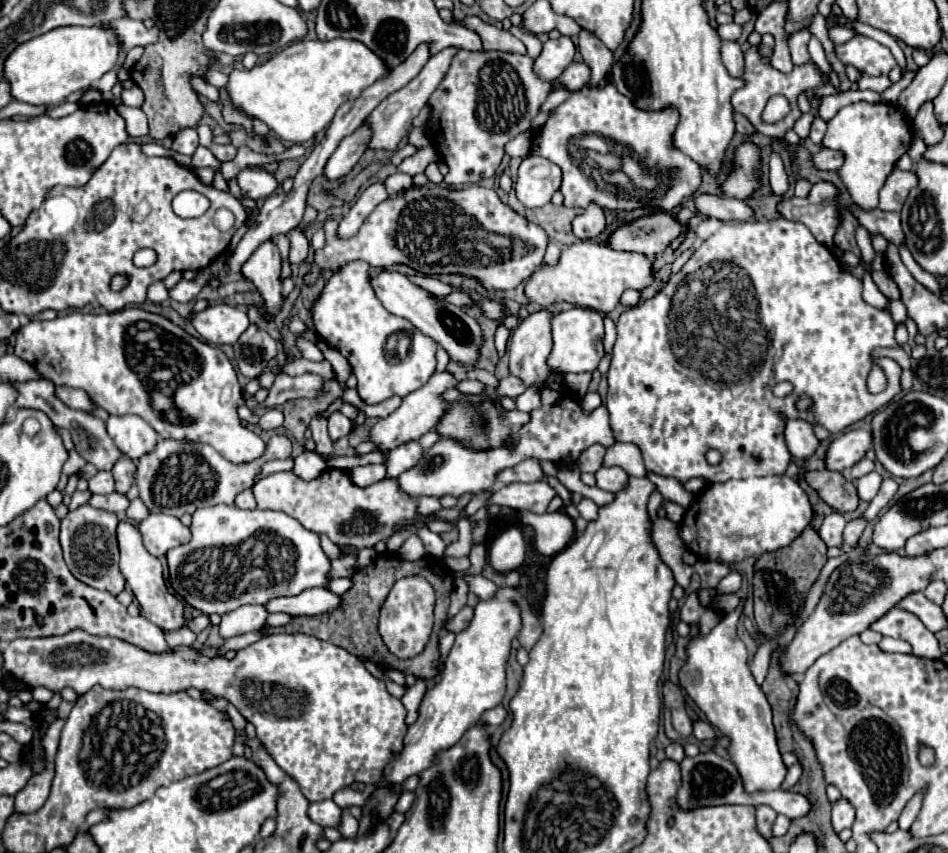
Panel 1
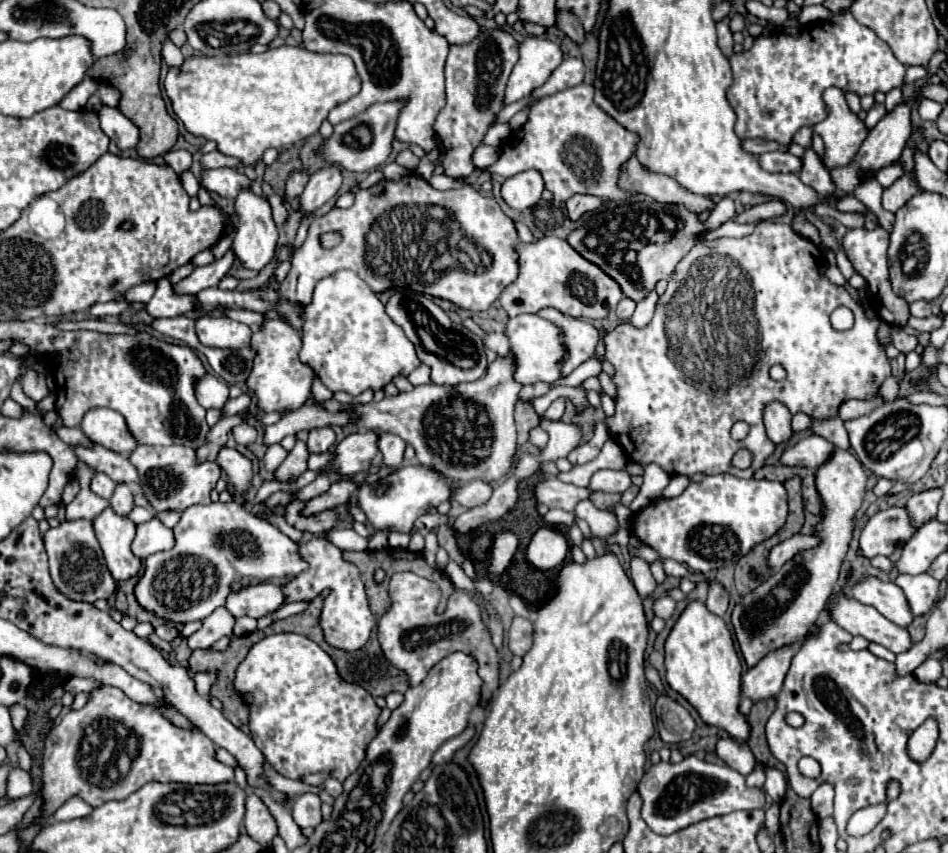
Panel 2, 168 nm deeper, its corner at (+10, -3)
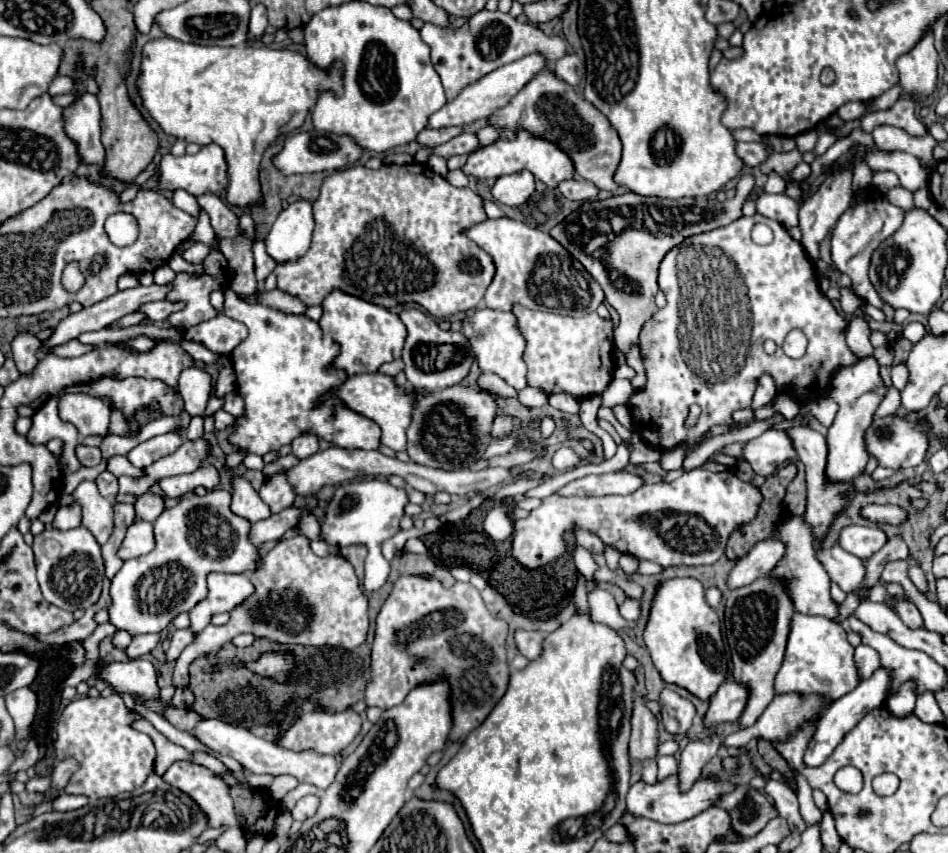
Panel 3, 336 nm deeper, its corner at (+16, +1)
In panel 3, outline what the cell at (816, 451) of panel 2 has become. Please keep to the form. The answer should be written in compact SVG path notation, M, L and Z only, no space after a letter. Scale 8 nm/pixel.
M768 430L762 436L748 440L740 458L744 458L756 474L770 476L784 462L794 460L796 452L784 432Z

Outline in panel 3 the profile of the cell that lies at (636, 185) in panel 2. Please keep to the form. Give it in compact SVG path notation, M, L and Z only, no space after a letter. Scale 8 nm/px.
M548 64L544 66L544 70L540 70L540 74L532 78L532 82L528 82L528 86L524 86L524 90L520 90L520 94L516 94L516 98L512 98L512 102L508 102L508 106L496 110L488 118L488 126L498 130L500 140L516 138L520 130L528 130L536 138L544 138L560 146L560 150L564 150L568 158L572 158L574 172L578 176L590 180L600 190L618 188L618 184L612 180L622 154L622 144L616 130L610 126L604 114L600 114L576 92L576 88L556 78Z

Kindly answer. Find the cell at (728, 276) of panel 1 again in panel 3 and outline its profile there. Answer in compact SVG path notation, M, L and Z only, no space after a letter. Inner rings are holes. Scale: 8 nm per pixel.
M756 214L756 216L752 216L752 218L742 216L742 218L738 218L736 222L732 222L732 224L728 224L728 226L722 226L722 228L716 228L716 230L712 230L712 232L704 232L704 234L686 238L680 246L674 246L674 248L664 256L664 260L660 262L658 280L660 280L662 290L666 292L668 304L666 304L664 310L658 310L650 322L646 322L646 326L644 326L644 330L642 330L642 334L640 334L642 358L644 358L644 368L646 368L646 374L648 374L648 384L646 384L644 390L634 392L632 398L630 398L630 410L632 410L632 418L634 418L634 428L636 428L636 432L640 432L640 436L642 436L646 442L650 442L650 446L654 446L654 448L670 450L670 448L674 448L674 446L678 446L678 444L692 444L692 446L698 446L700 440L702 440L702 434L704 434L710 426L716 426L716 424L732 424L732 418L730 418L730 416L732 416L734 410L750 408L752 394L754 394L754 388L756 388L756 380L758 380L758 376L760 376L762 372L770 372L770 374L774 376L774 380L776 380L776 386L786 386L786 390L788 390L790 394L794 392L796 398L808 400L808 398L816 398L818 394L824 394L824 392L828 390L830 378L832 378L832 374L836 372L838 366L848 366L848 364L858 362L858 358L850 352L850 348L846 346L846 340L844 340L844 338L846 338L844 328L848 326L848 320L844 318L844 314L840 314L838 310L834 310L834 306L830 304L830 300L828 300L826 296L820 294L818 282L816 282L816 278L814 278L814 266L812 266L812 262L806 258L806 254L804 254L800 242L792 240L790 234L786 232L786 228L784 228L780 222L770 220L770 218L762 216L762 214ZM756 222L764 222L764 224L768 224L768 226L772 228L772 232L774 232L774 242L772 242L772 244L768 244L768 246L758 246L758 244L752 242L750 230L752 230L752 226L754 226ZM794 328L800 328L800 330L806 334L806 338L808 338L806 354L804 354L802 358L798 358L798 360L788 358L788 356L784 354L784 350L782 350L782 344L784 344L786 334L788 334L790 330L794 330ZM766 338L772 338L772 340L776 342L776 346L778 346L776 352L774 352L772 356L768 356L768 354L764 352L764 348L762 348L762 344L764 344ZM694 404L698 404L698 406L702 408L702 414L700 414L698 422L696 422L692 428L686 428L684 424L686 424L690 406L694 406Z

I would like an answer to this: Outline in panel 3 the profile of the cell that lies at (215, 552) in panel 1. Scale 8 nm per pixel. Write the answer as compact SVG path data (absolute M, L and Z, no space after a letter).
M212 490L206 492L206 496L184 498L174 508L164 510L152 526L154 526L154 542L156 542L154 550L146 556L126 560L118 570L118 574L112 578L112 586L110 586L112 604L108 606L108 616L110 616L108 622L116 630L126 630L130 636L162 632L172 622L172 618L176 618L180 612L190 612L208 592L206 588L208 572L240 574L246 570L254 570L258 566L258 552L254 544L248 540L251 524L248 520L230 512L230 492Z

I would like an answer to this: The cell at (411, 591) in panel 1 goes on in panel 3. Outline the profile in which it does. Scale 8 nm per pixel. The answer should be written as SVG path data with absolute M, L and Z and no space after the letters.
M400 576L394 584L392 594L384 602L375 624L374 644L370 656L370 680L366 682L364 702L368 708L376 706L380 710L390 710L404 702L408 692L420 684L432 684L444 678L450 684L450 714L452 730L448 740L464 740L476 726L480 726L498 700L508 688L508 662L506 662L506 638L508 624L506 620L496 622L496 616L488 612L482 600L480 614L480 592L472 584L454 582L450 588L444 588L436 578L422 576Z

